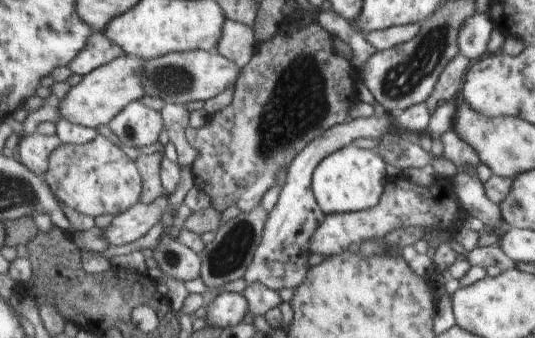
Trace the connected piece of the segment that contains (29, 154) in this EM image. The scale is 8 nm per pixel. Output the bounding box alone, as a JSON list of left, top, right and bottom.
[16,132,61,177]

